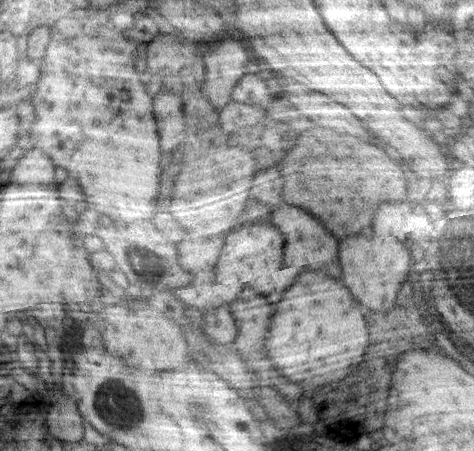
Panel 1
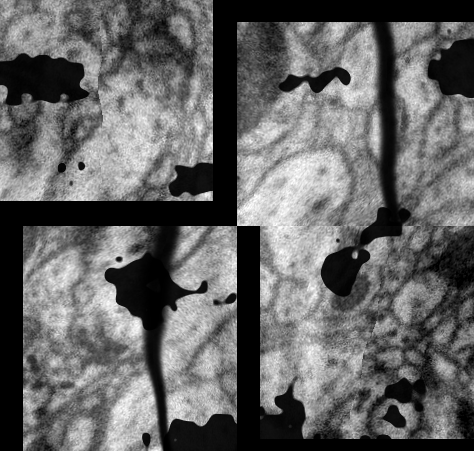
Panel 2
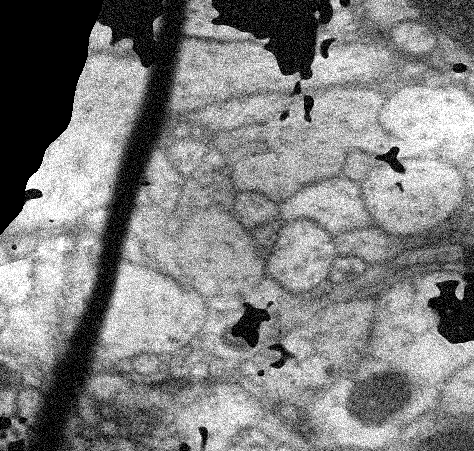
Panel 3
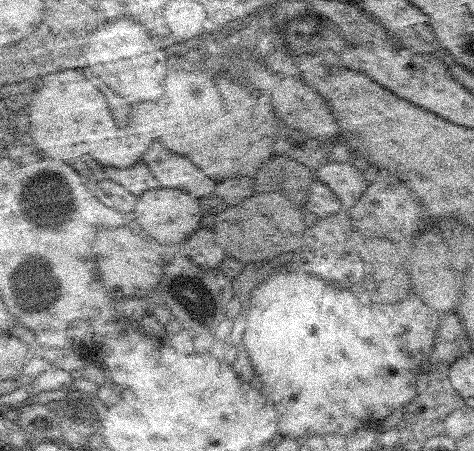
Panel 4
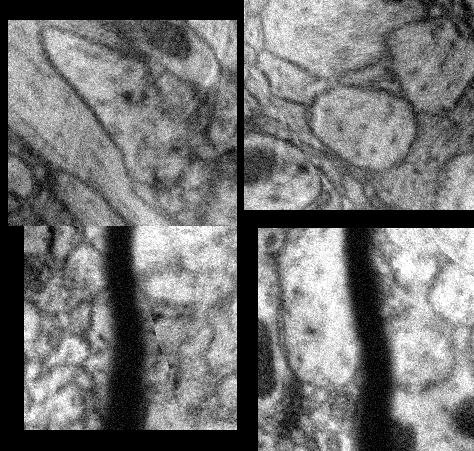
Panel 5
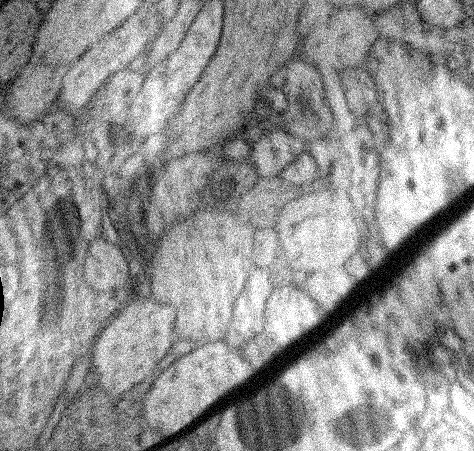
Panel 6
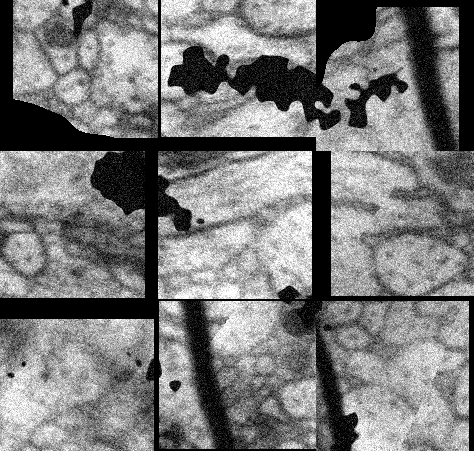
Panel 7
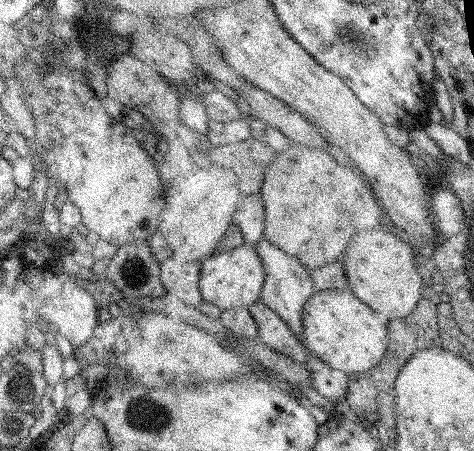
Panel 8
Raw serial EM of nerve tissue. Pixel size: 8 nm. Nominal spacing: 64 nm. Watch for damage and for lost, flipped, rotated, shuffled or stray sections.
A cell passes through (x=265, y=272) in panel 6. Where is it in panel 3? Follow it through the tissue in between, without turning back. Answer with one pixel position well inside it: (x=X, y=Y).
(x=335, y=205)

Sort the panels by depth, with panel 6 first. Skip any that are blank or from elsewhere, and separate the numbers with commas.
6, 4, 5, 1, 3, 8, 2, 7

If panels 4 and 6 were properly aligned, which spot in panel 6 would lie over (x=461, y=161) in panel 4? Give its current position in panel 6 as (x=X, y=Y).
(x=248, y=32)

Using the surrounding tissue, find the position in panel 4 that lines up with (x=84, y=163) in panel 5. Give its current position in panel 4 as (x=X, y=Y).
(x=350, y=109)

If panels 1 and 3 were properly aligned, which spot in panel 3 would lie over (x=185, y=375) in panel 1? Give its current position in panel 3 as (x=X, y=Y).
(x=376, y=311)

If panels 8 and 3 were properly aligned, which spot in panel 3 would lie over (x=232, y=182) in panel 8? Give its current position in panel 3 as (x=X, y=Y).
(x=215, y=214)

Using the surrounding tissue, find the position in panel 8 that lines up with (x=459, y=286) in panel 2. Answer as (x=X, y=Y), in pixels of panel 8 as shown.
(x=34, y=298)

